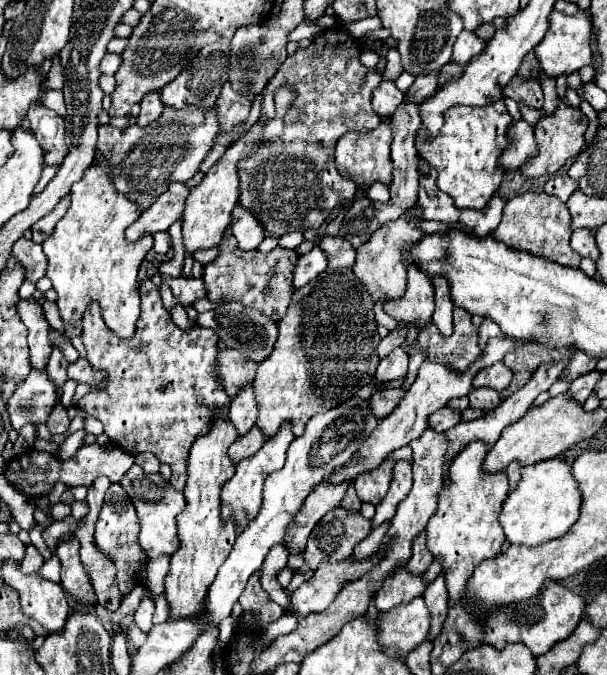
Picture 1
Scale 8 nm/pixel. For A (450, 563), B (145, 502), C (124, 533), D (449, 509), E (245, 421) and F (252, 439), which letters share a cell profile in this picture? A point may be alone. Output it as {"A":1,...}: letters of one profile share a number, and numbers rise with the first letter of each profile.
{"A":1,"B":2,"C":3,"D":1,"E":4,"F":5}

